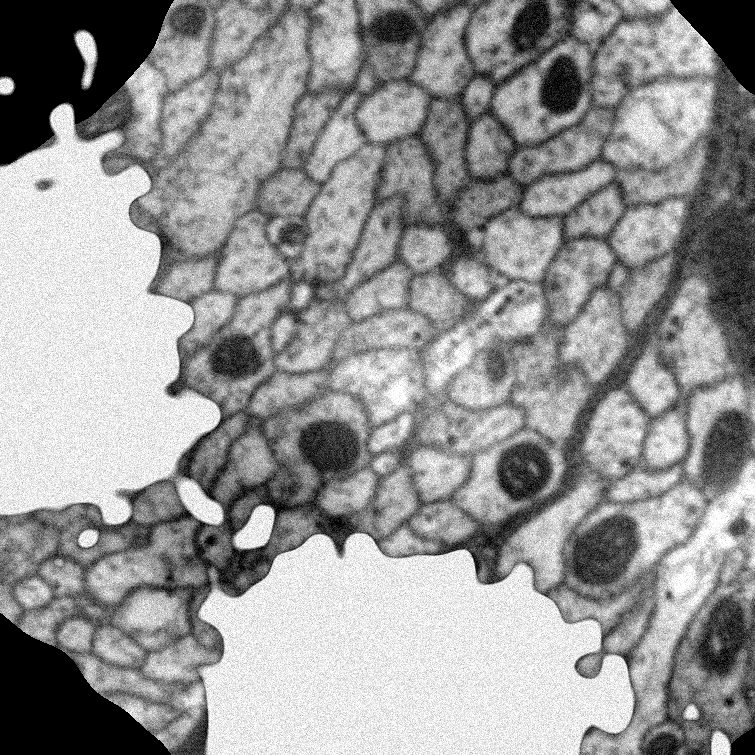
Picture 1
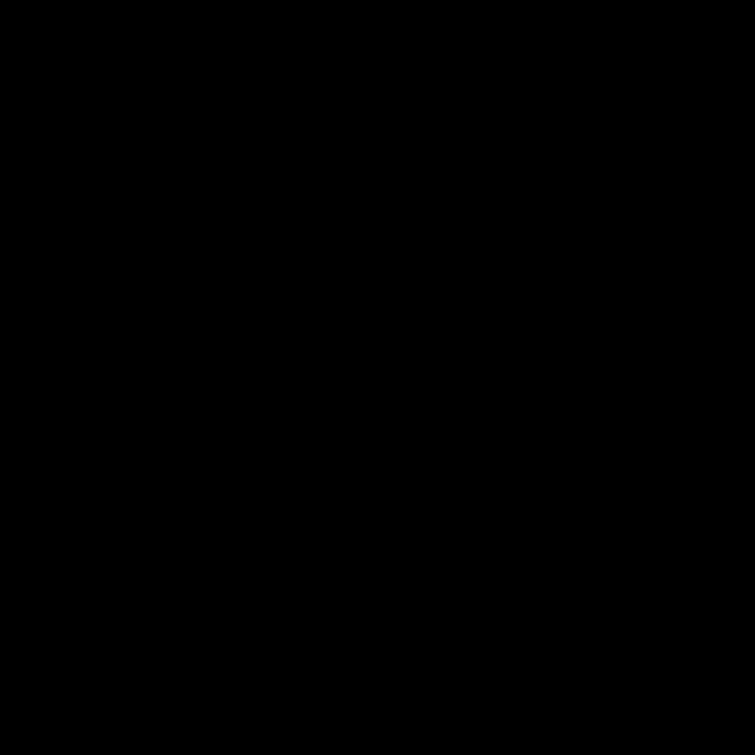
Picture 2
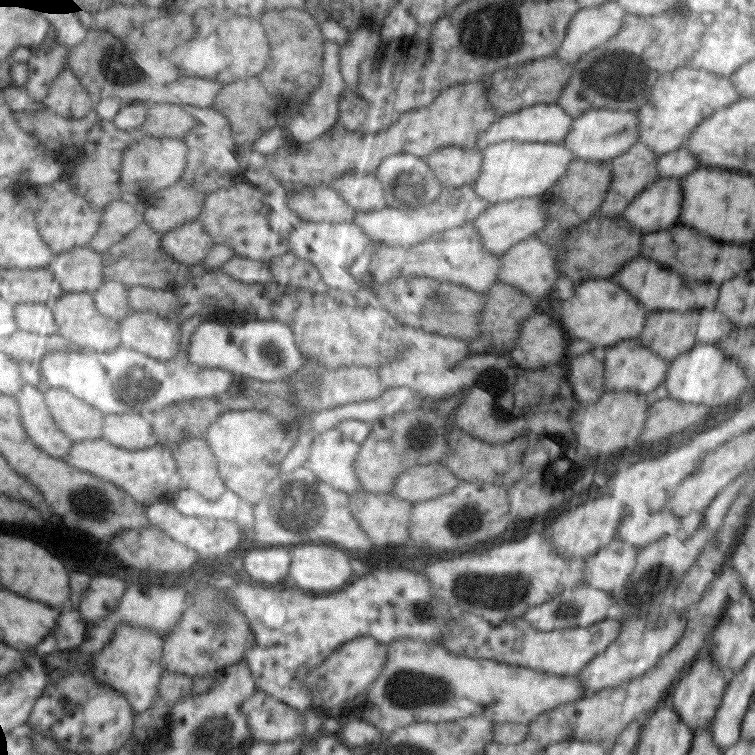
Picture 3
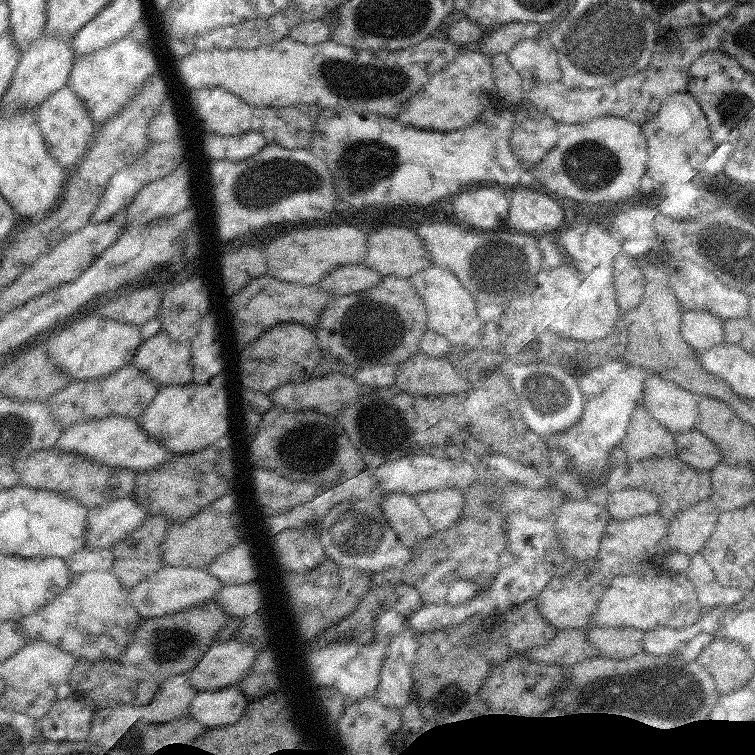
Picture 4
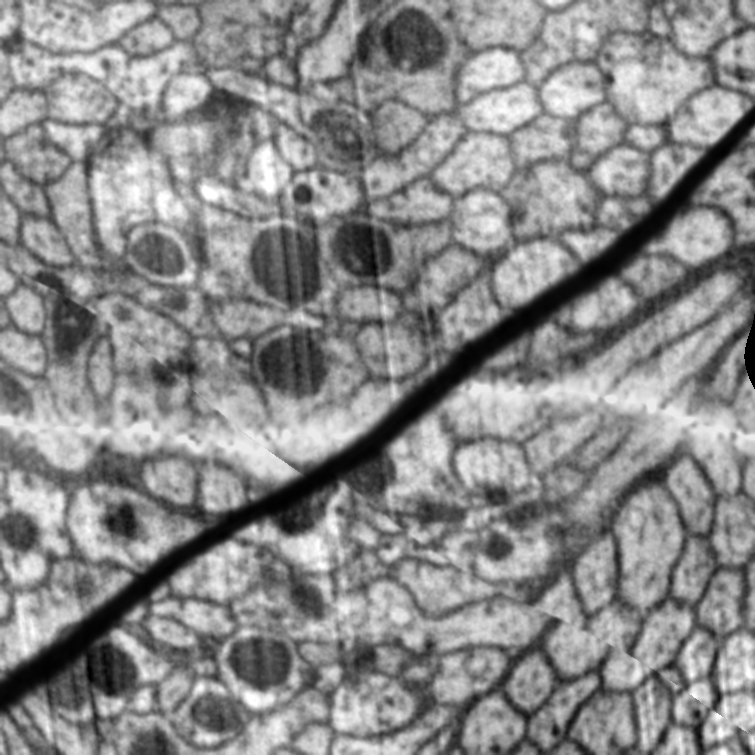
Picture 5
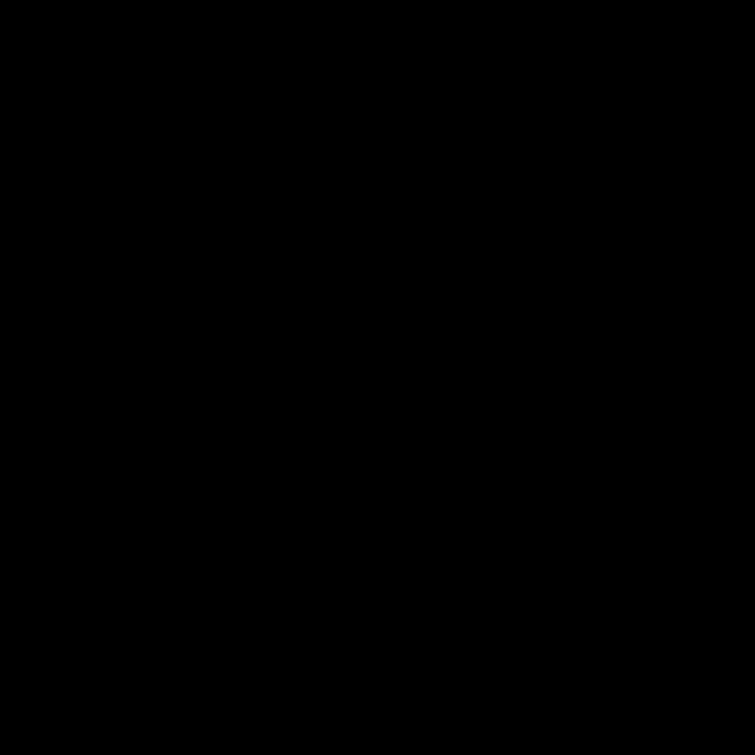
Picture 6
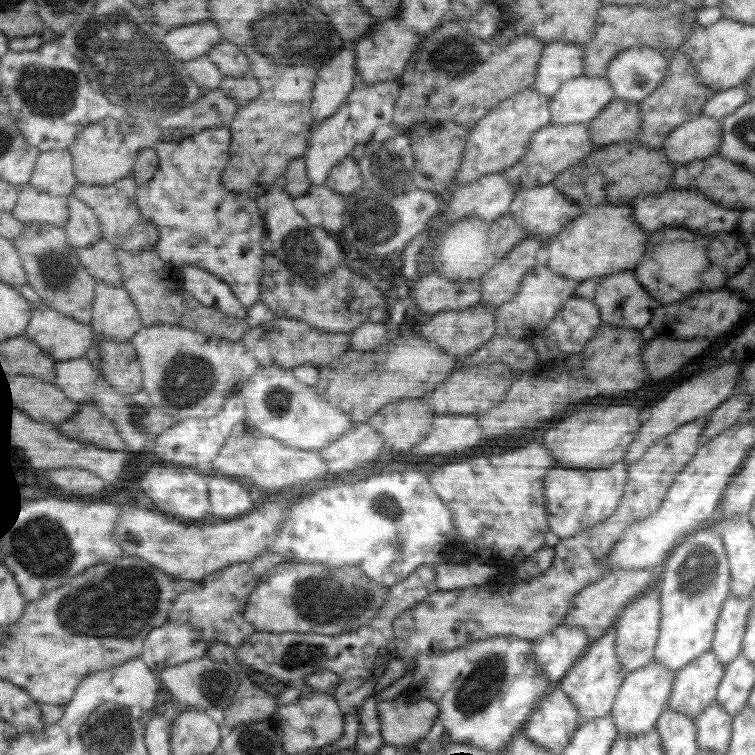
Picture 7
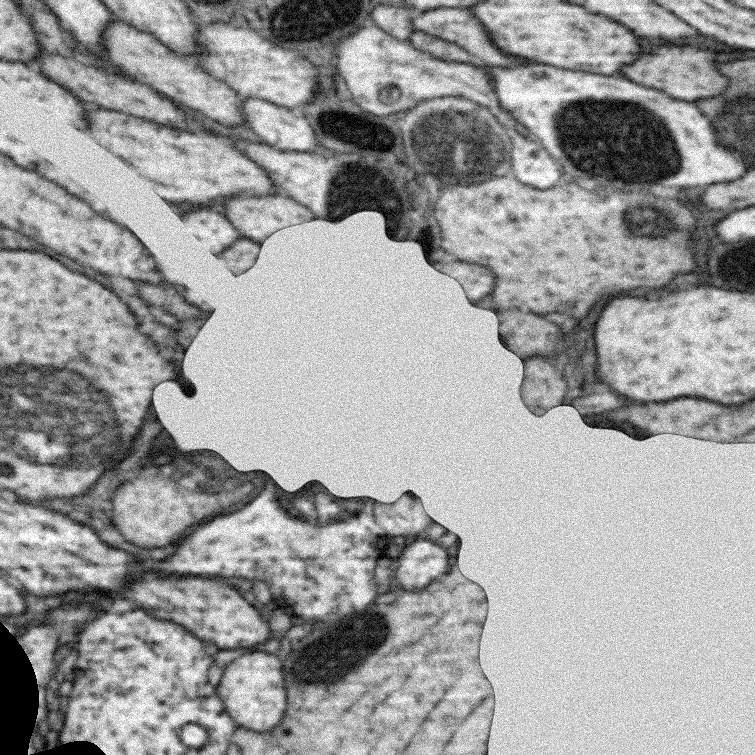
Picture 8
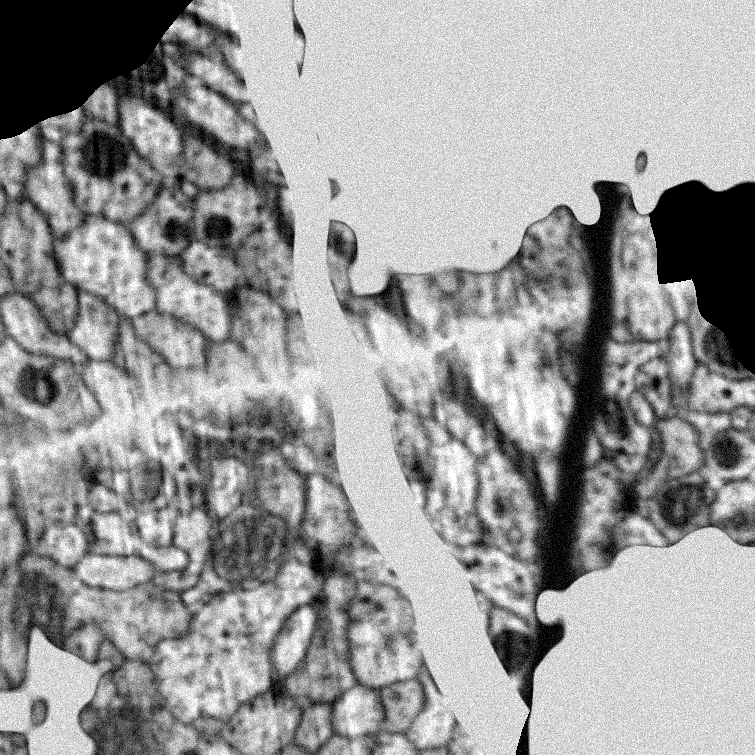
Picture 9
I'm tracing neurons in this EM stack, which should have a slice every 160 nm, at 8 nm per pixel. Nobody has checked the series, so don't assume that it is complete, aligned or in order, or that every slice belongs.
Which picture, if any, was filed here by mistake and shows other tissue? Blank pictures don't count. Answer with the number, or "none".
8

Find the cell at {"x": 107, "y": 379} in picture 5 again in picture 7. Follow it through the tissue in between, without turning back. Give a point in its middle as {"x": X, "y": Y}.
{"x": 119, "y": 363}

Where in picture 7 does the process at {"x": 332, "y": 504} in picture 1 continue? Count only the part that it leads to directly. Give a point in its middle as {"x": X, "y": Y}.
{"x": 276, "y": 403}

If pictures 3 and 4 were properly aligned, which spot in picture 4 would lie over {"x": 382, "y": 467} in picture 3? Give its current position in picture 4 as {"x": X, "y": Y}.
{"x": 408, "y": 301}

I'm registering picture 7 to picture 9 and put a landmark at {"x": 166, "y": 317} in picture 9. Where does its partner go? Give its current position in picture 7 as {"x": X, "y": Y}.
{"x": 543, "y": 268}

